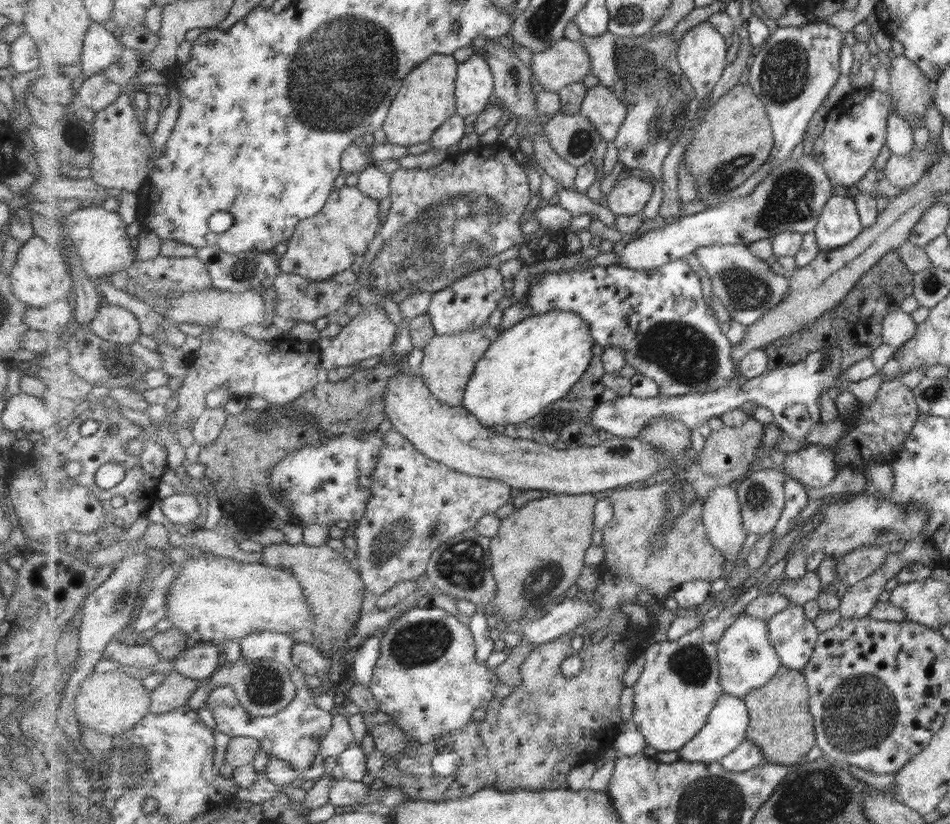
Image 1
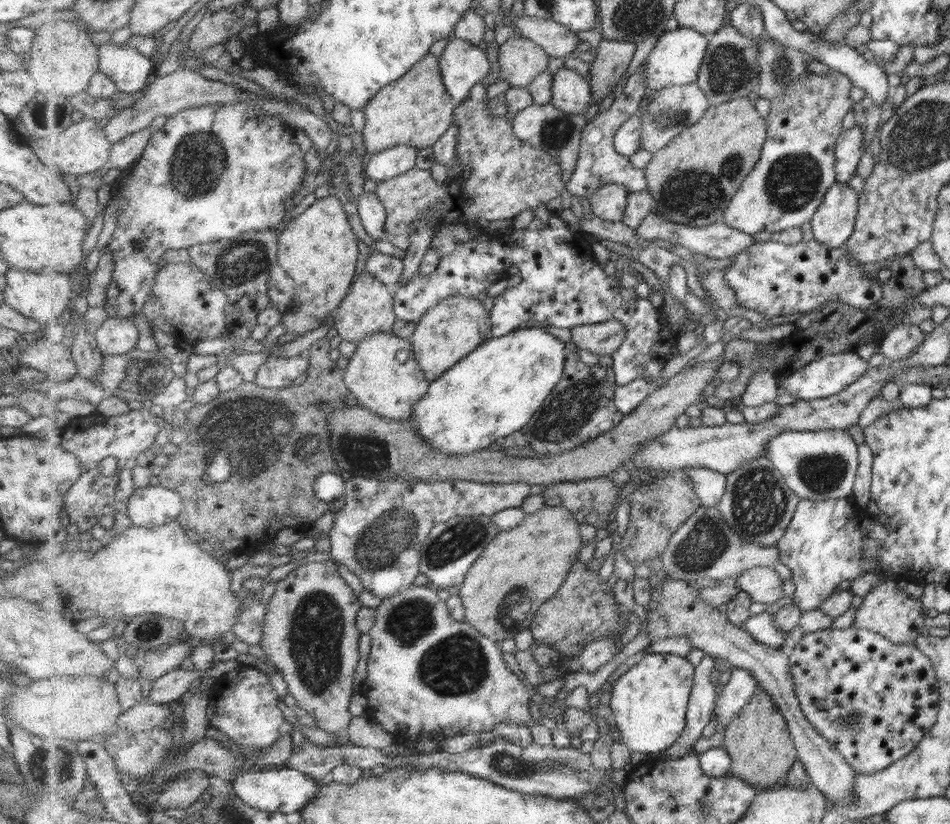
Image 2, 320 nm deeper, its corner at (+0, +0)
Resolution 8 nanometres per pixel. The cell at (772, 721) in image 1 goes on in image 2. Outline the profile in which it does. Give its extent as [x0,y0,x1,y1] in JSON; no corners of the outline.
[722,685,799,791]

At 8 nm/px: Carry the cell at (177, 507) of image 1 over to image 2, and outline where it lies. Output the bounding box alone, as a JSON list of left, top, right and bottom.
[126,485,183,527]

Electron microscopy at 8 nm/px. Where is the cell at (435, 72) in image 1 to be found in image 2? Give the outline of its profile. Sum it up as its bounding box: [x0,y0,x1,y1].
[362,54,456,154]

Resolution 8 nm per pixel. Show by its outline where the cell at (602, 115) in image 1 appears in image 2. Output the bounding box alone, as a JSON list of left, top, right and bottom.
[551,67,593,114]

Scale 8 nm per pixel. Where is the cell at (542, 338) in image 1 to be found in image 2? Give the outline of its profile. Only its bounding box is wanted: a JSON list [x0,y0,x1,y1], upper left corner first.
[412,328,567,455]

